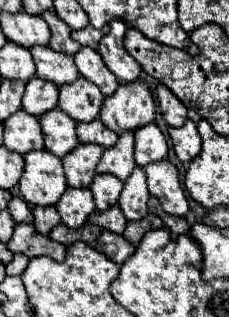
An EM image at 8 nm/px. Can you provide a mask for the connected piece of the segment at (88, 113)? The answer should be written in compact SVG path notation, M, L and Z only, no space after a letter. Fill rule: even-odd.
M85 78L59 88L59 108L75 122L91 122L99 116L105 96Z

